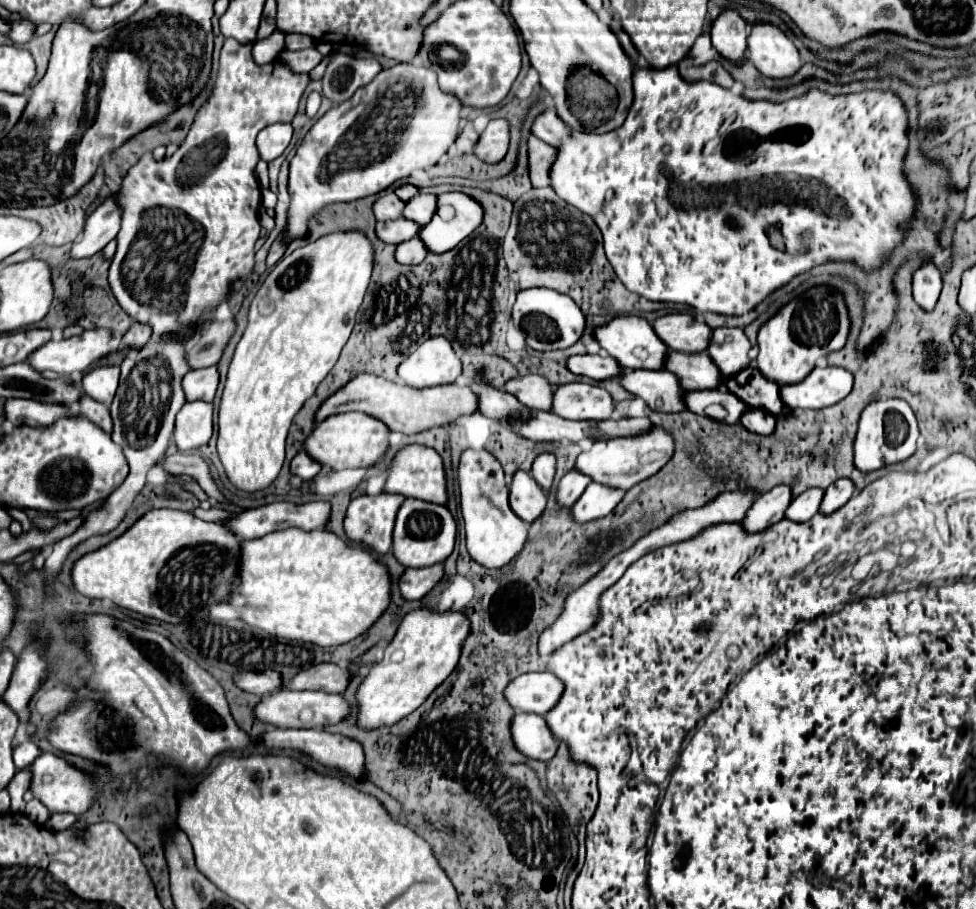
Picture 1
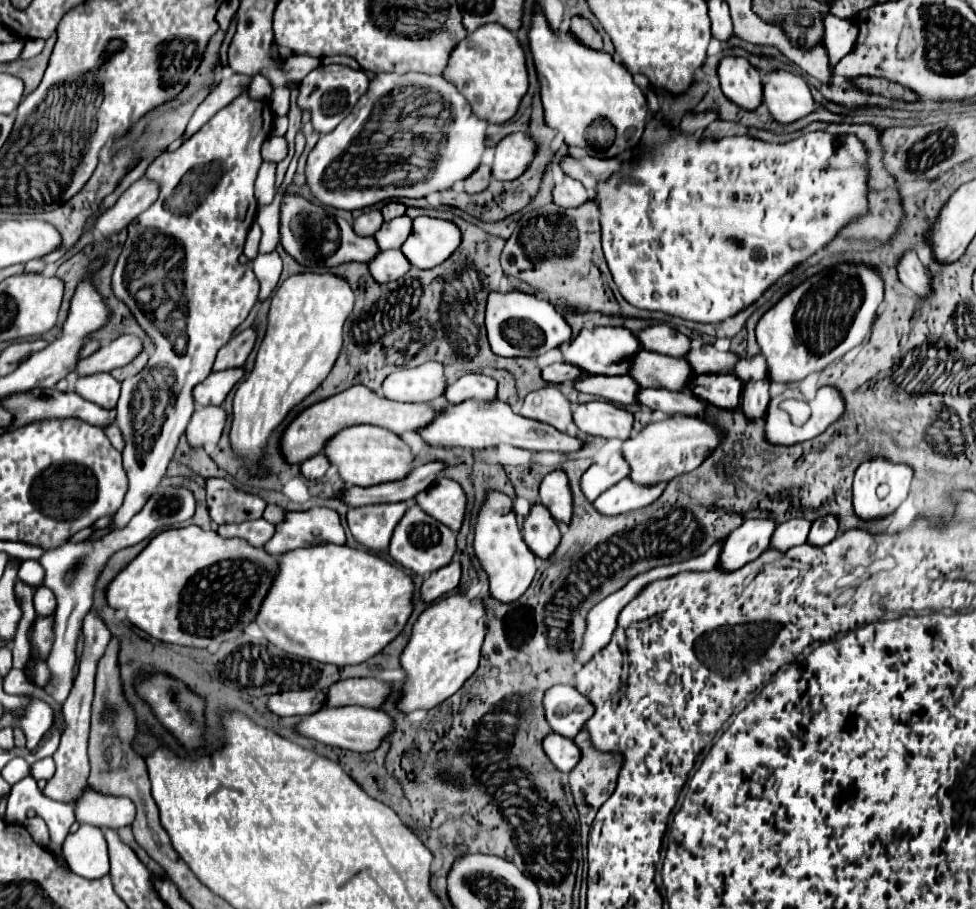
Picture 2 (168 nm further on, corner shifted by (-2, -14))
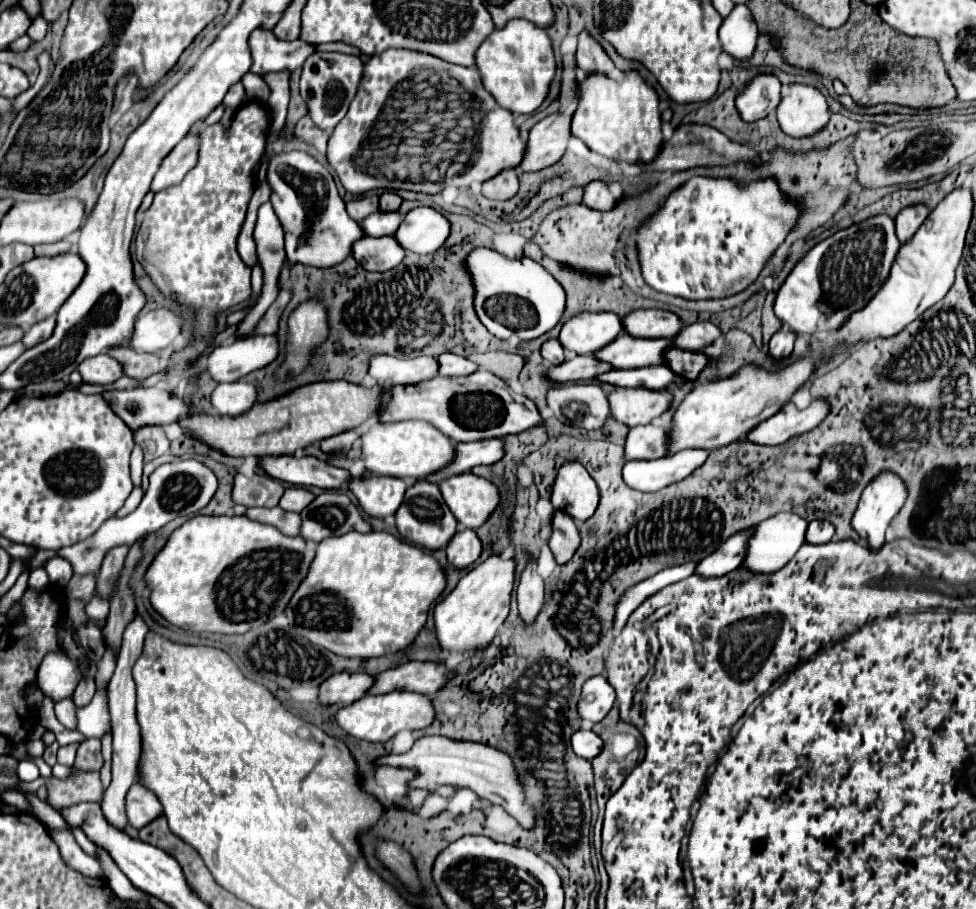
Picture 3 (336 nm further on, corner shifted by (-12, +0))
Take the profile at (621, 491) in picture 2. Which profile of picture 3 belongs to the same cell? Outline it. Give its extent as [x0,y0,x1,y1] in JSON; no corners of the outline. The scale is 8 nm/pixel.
[622,449,708,493]

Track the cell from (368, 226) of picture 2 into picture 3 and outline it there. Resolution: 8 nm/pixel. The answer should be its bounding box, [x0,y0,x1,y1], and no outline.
[346,195,378,221]

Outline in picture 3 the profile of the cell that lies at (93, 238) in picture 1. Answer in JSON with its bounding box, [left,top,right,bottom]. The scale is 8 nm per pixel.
[150,127,204,193]

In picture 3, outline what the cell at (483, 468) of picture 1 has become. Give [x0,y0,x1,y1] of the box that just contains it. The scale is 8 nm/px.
[518,561,544,625]

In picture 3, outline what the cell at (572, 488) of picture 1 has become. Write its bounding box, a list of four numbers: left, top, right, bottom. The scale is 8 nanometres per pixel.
[624,425,670,459]

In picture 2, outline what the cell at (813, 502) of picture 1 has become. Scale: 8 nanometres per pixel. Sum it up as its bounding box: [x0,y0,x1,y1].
[770,519,812,551]

